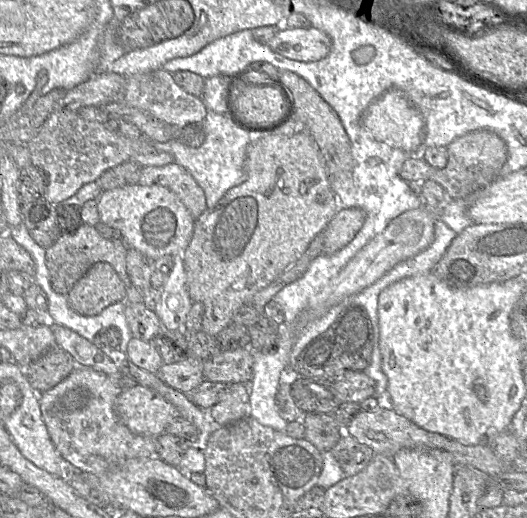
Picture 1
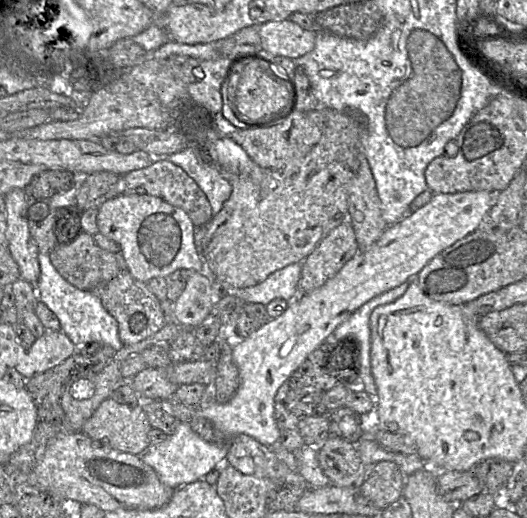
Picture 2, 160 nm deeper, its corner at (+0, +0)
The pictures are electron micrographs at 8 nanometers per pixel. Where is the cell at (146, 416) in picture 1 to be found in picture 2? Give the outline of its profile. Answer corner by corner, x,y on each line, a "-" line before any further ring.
109,397
99,405
92,416
84,423
81,432
112,449
142,456
143,451
151,445
149,440
151,428
147,414
141,406
121,404

